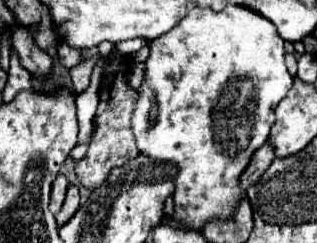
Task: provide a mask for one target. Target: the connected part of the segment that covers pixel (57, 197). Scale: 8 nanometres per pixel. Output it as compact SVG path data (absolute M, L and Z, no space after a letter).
M58 173L52 183L52 195L50 195L50 211L52 213L60 211L64 197L66 197L66 189L68 189L68 179L62 173Z

